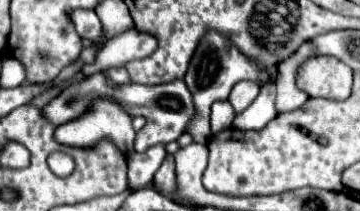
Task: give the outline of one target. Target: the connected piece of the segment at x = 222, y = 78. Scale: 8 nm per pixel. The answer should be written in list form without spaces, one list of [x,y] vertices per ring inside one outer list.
[[[207,30],[189,62],[189,70],[185,74],[185,84],[193,94],[193,102],[195,102],[195,110],[197,116],[191,120],[189,124],[189,134],[193,140],[198,143],[208,143],[211,138],[211,128],[209,128],[209,108],[215,100],[223,100],[229,96],[231,88],[239,82],[239,80],[251,80],[259,86],[275,80],[277,76],[277,68],[259,68],[253,60],[245,58],[245,54],[241,54],[229,38],[225,38],[223,34],[215,32],[215,30]]]

